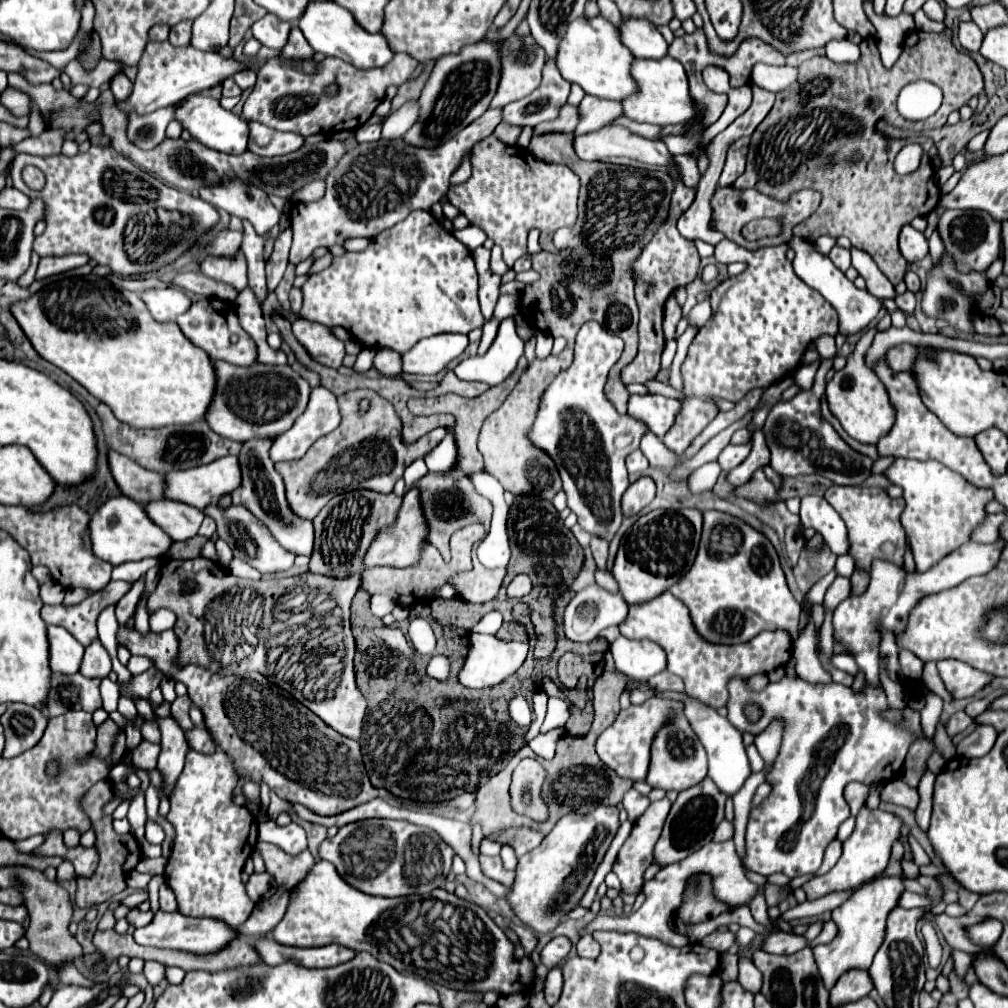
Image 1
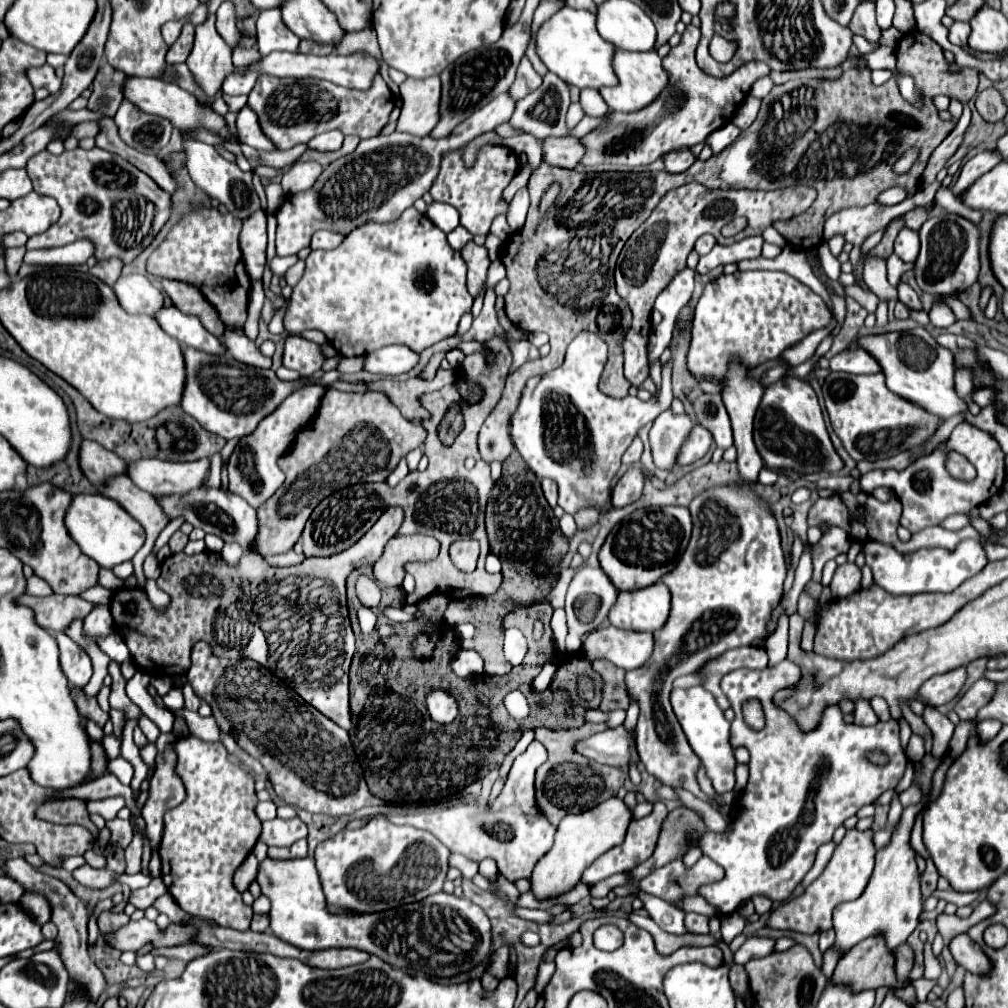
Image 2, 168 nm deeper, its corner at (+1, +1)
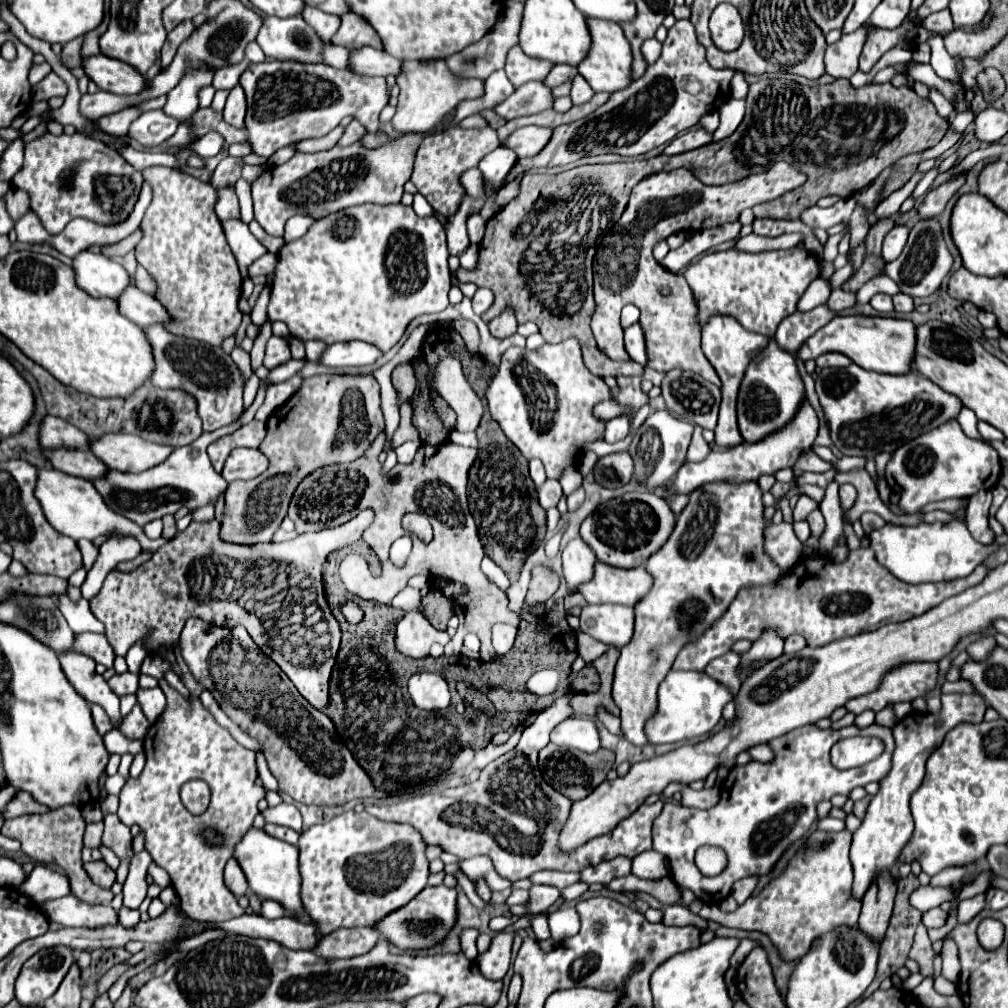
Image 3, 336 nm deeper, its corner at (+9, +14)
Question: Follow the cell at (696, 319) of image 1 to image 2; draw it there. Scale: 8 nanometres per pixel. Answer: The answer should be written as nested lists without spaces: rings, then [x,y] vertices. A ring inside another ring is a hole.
[[[581,331],[567,349],[567,357],[561,367],[549,371],[543,377],[533,377],[527,381],[521,403],[511,419],[511,439],[525,459],[527,467],[537,477],[549,477],[559,485],[559,507],[565,513],[575,515],[579,509],[593,507],[599,513],[607,511],[607,503],[611,497],[611,481],[621,467],[621,457],[627,447],[637,437],[639,429],[653,421],[663,409],[667,409],[673,401],[671,375],[673,375],[673,357],[663,365],[663,383],[659,389],[659,397],[641,401],[639,397],[627,395],[625,399],[611,399],[609,395],[599,391],[599,379],[607,365],[607,343],[591,331]]]

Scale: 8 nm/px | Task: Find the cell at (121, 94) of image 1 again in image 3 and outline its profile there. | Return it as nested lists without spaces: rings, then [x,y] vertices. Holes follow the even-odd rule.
[[[163,110],[143,112],[129,128],[129,136],[145,148],[153,148],[171,138],[181,122],[163,114]]]

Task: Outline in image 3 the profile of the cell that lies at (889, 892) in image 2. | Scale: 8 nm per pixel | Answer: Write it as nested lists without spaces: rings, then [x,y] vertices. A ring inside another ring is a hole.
[[[943,694],[939,714],[927,712],[927,714],[919,716],[919,712],[909,712],[903,720],[899,720],[893,726],[895,750],[891,756],[891,770],[883,780],[879,780],[879,792],[871,798],[865,818],[861,820],[861,826],[853,832],[851,866],[853,866],[853,874],[855,874],[855,882],[853,882],[855,898],[859,898],[859,900],[863,898],[863,892],[871,886],[877,872],[891,870],[897,876],[897,868],[895,868],[897,856],[913,834],[909,798],[921,786],[921,782],[925,778],[927,758],[931,756],[931,752],[935,748],[941,746],[945,734],[951,728],[955,728],[957,724],[983,722],[985,710],[987,710],[987,704],[983,704],[983,700],[973,694]]]

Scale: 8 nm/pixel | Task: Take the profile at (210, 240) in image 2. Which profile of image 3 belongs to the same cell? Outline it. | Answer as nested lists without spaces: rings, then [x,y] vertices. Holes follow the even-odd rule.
[[[165,166],[145,168],[143,178],[153,188],[153,200],[141,222],[143,238],[135,248],[135,256],[153,276],[157,284],[155,298],[171,316],[165,330],[221,346],[225,338],[235,334],[243,316],[237,308],[241,294],[239,268],[213,210],[215,188]]]

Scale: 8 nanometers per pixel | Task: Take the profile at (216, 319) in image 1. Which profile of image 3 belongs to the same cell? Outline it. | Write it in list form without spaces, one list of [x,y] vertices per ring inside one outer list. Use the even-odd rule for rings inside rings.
[[[129,284],[121,296],[117,298],[119,314],[135,322],[137,326],[147,324],[167,324],[167,312],[163,312],[163,306],[155,300],[155,296],[149,296]]]

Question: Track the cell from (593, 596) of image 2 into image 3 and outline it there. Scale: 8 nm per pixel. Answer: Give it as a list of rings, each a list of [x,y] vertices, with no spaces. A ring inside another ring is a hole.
[[[581,538],[567,542],[563,548],[563,574],[571,590],[577,592],[577,586],[583,584],[583,580],[591,580],[595,560],[593,550]]]

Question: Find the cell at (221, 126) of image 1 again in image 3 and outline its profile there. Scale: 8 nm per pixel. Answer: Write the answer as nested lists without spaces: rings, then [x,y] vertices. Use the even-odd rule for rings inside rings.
[[[105,54],[95,56],[81,56],[81,68],[85,70],[87,78],[91,78],[99,90],[115,92],[115,94],[135,94],[145,88],[143,76],[135,72],[129,64],[121,60],[107,58]]]

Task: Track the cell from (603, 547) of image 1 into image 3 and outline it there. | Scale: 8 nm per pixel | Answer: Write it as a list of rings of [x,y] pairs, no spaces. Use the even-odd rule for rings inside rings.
[[[575,464],[563,468],[563,472],[561,472],[561,476],[559,476],[559,484],[563,486],[563,492],[565,492],[567,496],[569,496],[577,486],[581,486],[581,482],[583,482],[583,478],[581,478],[581,474],[579,474],[579,470],[577,470]]]

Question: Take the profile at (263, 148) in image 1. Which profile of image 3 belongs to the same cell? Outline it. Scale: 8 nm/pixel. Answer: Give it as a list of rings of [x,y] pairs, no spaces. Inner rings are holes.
[[[237,84],[237,86],[229,92],[229,98],[227,98],[227,104],[225,104],[225,110],[223,110],[225,122],[231,124],[231,126],[237,126],[237,128],[243,128],[243,118],[245,118],[246,112],[247,102],[245,92],[243,92],[243,88]]]

